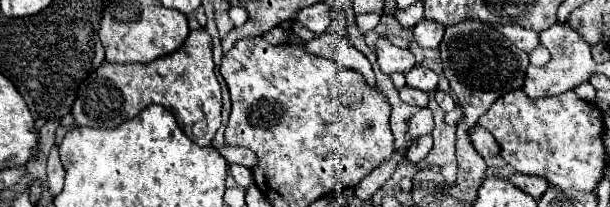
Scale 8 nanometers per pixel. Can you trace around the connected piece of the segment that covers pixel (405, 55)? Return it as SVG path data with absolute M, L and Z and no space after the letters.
M387 36L377 38L375 54L377 54L377 64L379 64L381 72L385 72L387 76L391 76L395 72L405 74L415 66L415 56L411 54L411 50L397 48Z

